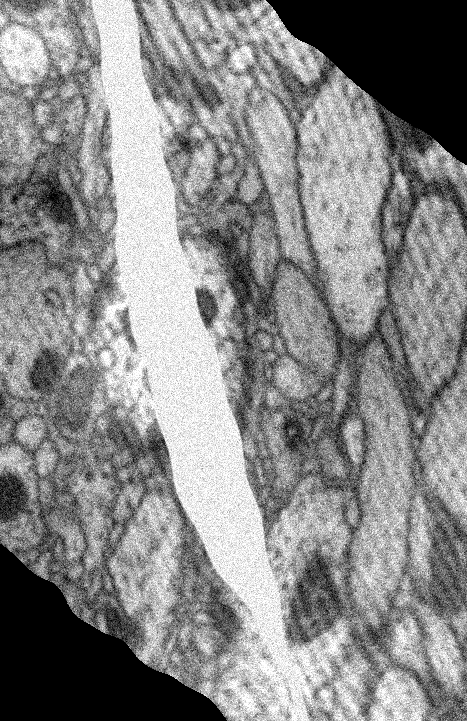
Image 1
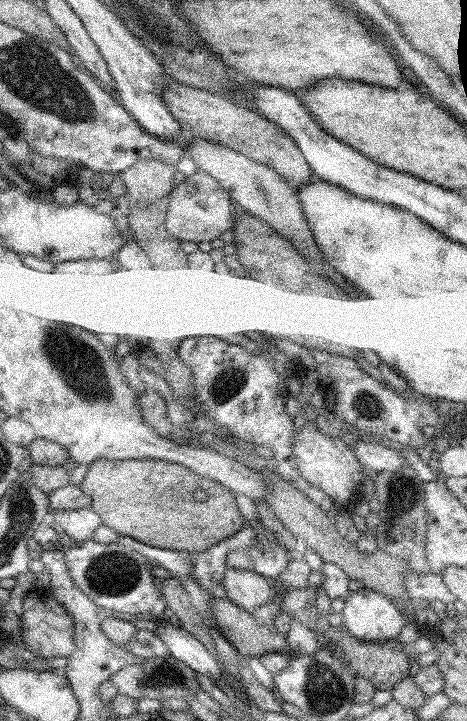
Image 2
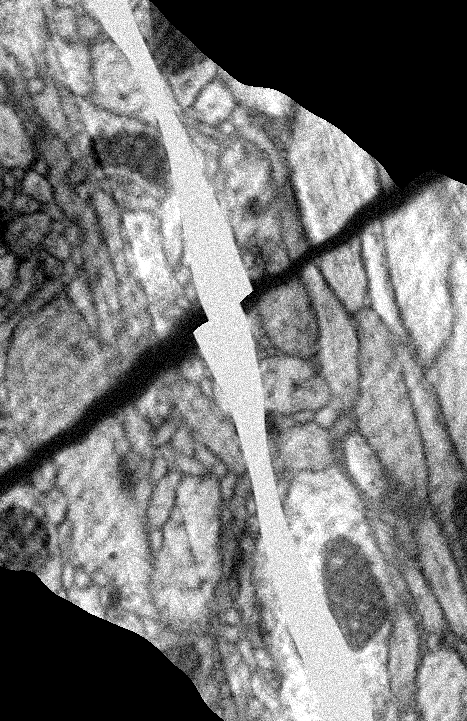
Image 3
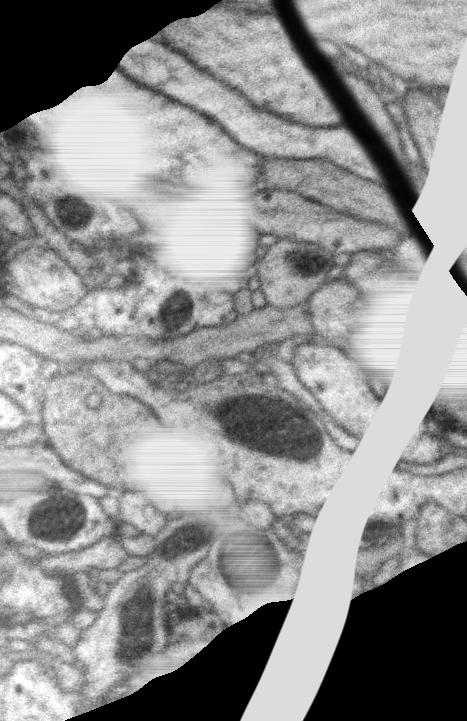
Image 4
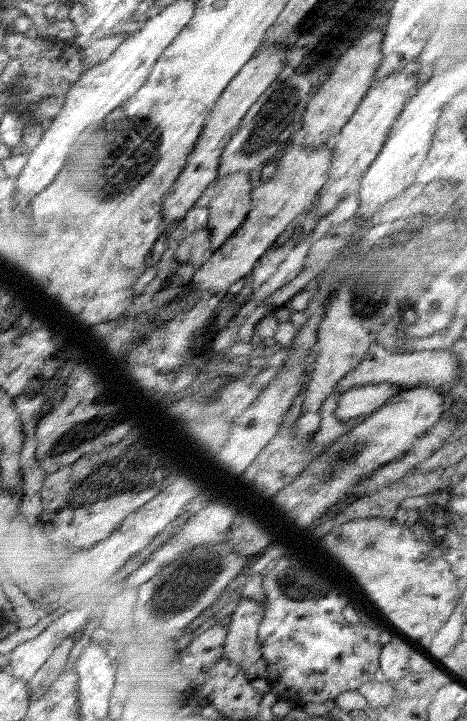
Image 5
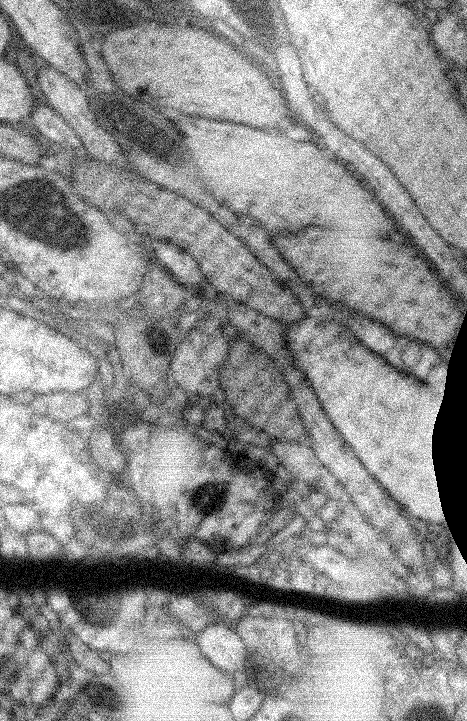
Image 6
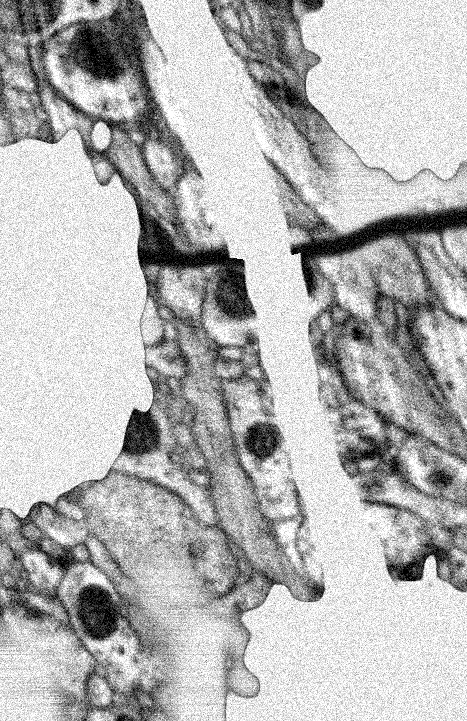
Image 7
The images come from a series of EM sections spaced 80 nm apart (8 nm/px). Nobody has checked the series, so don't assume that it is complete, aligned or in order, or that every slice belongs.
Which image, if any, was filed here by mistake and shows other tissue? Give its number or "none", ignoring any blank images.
5

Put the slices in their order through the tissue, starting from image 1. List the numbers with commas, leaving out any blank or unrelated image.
1, 6, 3, 2, 4, 7

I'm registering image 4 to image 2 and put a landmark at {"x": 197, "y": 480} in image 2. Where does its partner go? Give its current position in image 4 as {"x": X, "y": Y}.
{"x": 108, "y": 393}

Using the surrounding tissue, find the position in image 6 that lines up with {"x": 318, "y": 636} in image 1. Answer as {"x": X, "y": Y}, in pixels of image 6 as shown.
{"x": 12, "y": 185}

